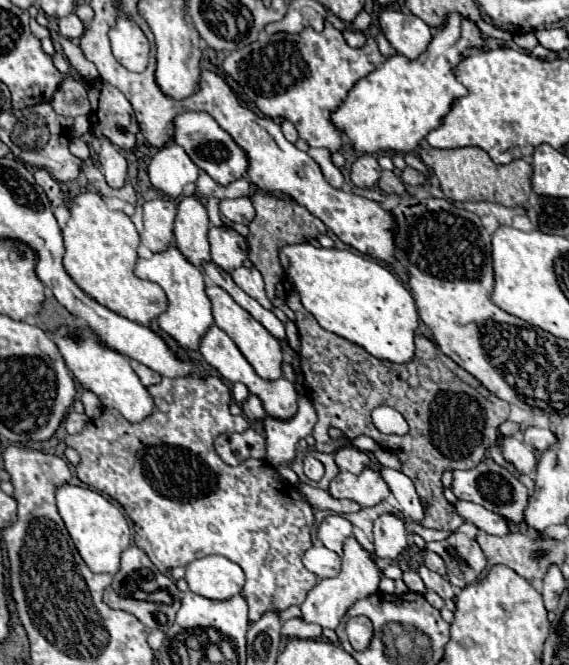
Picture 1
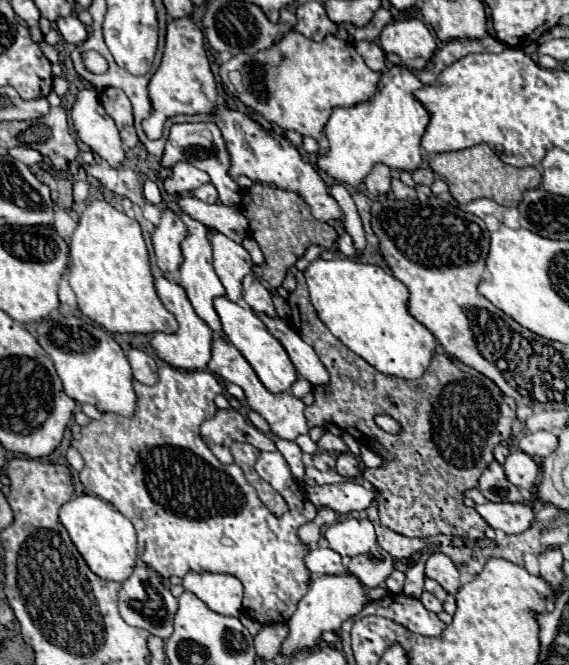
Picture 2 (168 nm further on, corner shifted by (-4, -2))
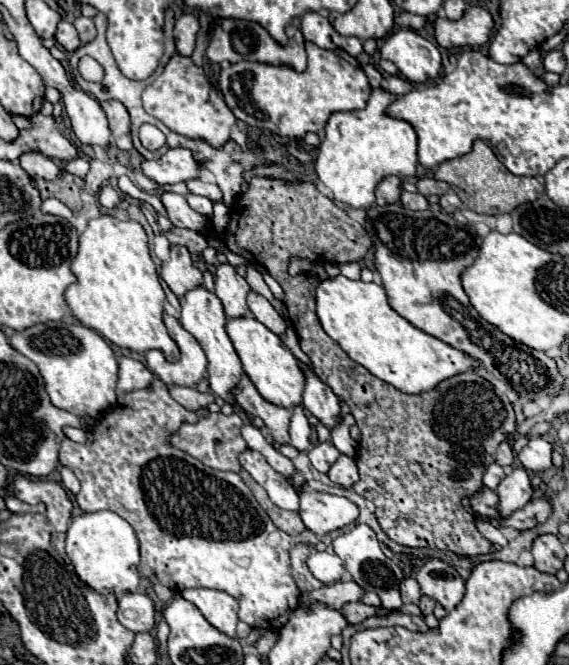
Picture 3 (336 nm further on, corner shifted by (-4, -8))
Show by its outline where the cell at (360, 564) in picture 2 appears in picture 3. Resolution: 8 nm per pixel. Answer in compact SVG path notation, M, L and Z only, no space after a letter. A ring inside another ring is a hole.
M348 580L348 582L334 582L330 586L322 586L320 590L314 590L314 592L304 592L300 602L312 602L312 600L318 600L318 602L324 602L328 604L330 608L336 608L340 610L344 604L348 602L354 602L354 600L362 600L364 598L364 590L362 586L358 586L354 580Z

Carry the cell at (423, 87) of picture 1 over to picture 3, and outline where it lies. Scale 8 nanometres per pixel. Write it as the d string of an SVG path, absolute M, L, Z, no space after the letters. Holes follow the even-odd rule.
M386 88L372 90L372 96L368 100L368 106L358 112L334 112L326 124L326 138L318 148L318 156L314 162L316 174L324 186L328 186L334 192L334 198L348 204L350 208L368 208L374 202L374 188L384 176L398 176L398 178L410 178L416 176L418 168L418 136L414 126L410 122L400 118L390 118L386 114L388 106L398 96L388 92Z

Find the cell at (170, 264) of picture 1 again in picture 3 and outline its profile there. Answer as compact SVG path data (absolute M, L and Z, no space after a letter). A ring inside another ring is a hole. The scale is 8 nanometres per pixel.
M164 314L164 324L180 348L180 360L168 362L160 350L148 350L146 364L164 384L194 388L206 374L206 354L202 346L198 346L198 340L188 330L184 330L184 326L174 316Z

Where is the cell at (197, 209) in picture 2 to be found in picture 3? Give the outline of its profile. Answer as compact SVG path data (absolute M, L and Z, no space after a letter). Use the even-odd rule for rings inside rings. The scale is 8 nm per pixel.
M164 192L162 194L162 204L168 210L168 218L176 228L188 228L194 232L202 232L204 226L208 226L208 218L204 214L198 214L192 210L186 202L184 196L174 194L174 192Z

